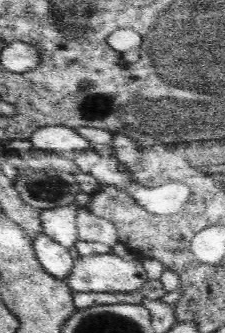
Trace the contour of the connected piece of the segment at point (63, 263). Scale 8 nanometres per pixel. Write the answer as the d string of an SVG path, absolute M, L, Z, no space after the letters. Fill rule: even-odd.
M43 232L32 240L32 245L42 267L53 277L65 281L74 265L69 249Z

